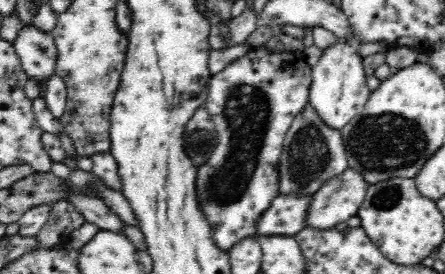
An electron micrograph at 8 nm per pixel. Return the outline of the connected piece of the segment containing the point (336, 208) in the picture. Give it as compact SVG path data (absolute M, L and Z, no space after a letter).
M350 167L327 179L312 195L306 225L331 229L337 223L355 217L363 205L368 187L369 183L361 173Z

